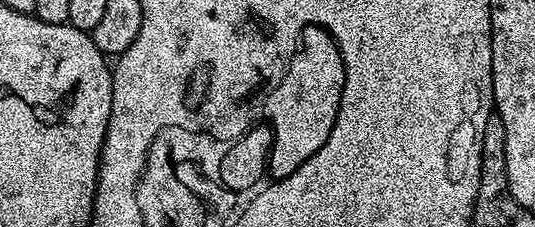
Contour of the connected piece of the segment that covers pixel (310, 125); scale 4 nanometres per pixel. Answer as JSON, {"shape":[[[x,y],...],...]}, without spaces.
{"shape":[[[316,21],[316,31],[304,31],[304,35],[308,35],[308,39],[304,39],[304,47],[308,47],[308,51],[304,51],[304,55],[300,55],[300,63],[292,67],[288,87],[284,87],[284,91],[280,91],[280,95],[268,103],[268,111],[272,111],[272,119],[276,119],[276,159],[272,159],[272,171],[276,171],[276,175],[288,175],[288,171],[292,171],[292,167],[296,167],[304,155],[312,155],[312,151],[322,153],[324,147],[319,147],[320,139],[328,135],[328,127],[334,129],[332,115],[336,115],[336,99],[340,99],[340,59],[336,59],[336,47],[332,47],[332,43],[320,35],[320,31],[333,29],[329,22]]]}

